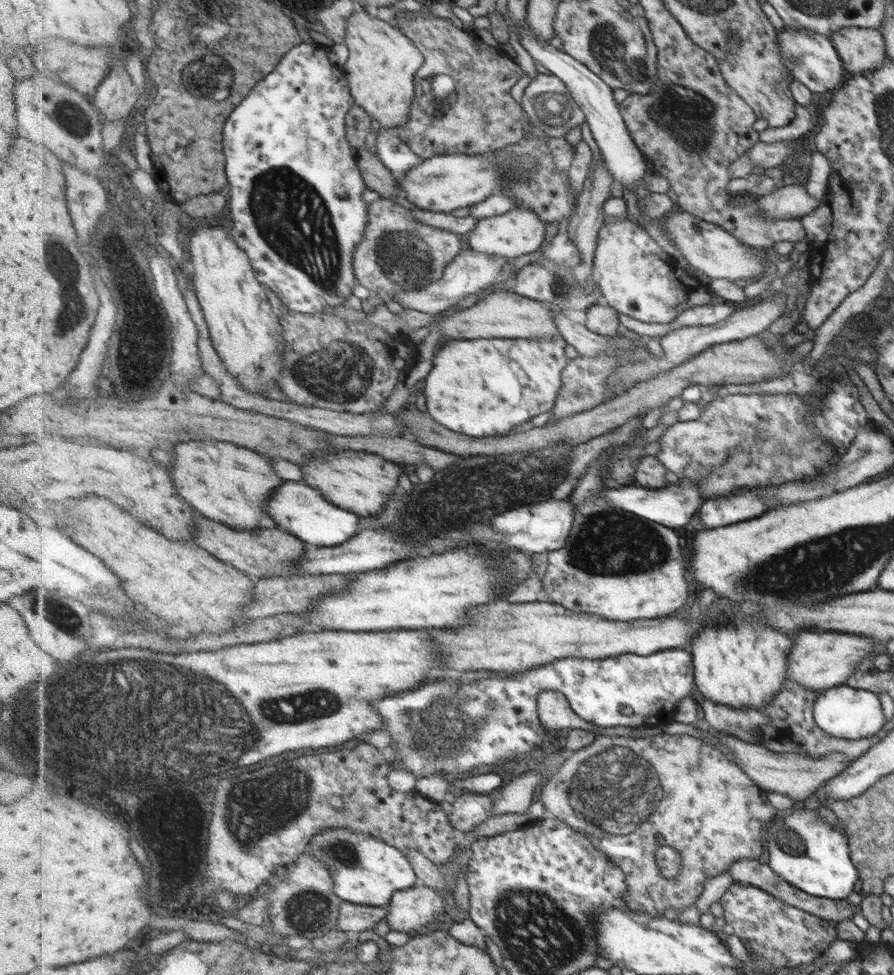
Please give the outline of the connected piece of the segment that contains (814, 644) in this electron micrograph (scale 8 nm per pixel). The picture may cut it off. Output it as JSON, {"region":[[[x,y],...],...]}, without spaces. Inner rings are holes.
{"region":[[[836,631],[798,634],[789,652],[789,680],[803,686],[811,696],[837,685],[843,685],[857,668],[861,658],[867,658],[871,648],[875,650],[873,643],[876,642],[871,638],[848,633],[839,634]]]}

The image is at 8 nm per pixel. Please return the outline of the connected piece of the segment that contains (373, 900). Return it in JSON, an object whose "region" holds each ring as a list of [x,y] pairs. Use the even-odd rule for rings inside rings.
{"region":[[[328,826],[310,840],[309,850],[332,875],[334,893],[353,904],[387,907],[397,890],[420,884],[415,869],[405,852],[383,840],[350,830],[346,827]]]}

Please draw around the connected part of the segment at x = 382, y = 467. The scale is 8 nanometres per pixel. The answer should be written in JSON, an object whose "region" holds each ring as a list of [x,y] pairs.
{"region":[[[365,451],[341,452],[329,454],[327,458],[311,458],[302,468],[304,482],[313,488],[320,489],[323,496],[341,508],[352,510],[355,514],[370,517],[382,513],[385,502],[400,489],[400,476],[407,470],[401,470],[397,463],[387,460],[378,454]]]}

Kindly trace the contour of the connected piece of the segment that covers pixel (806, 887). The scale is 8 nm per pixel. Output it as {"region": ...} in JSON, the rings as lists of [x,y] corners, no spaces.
{"region":[[[797,804],[790,809],[778,810],[777,814],[765,822],[764,846],[767,847],[767,865],[783,880],[789,884],[816,897],[825,897],[831,900],[844,899],[855,890],[858,880],[855,863],[851,860],[851,850],[848,841],[841,831],[834,829],[829,823],[819,818],[816,809],[807,809]]]}

